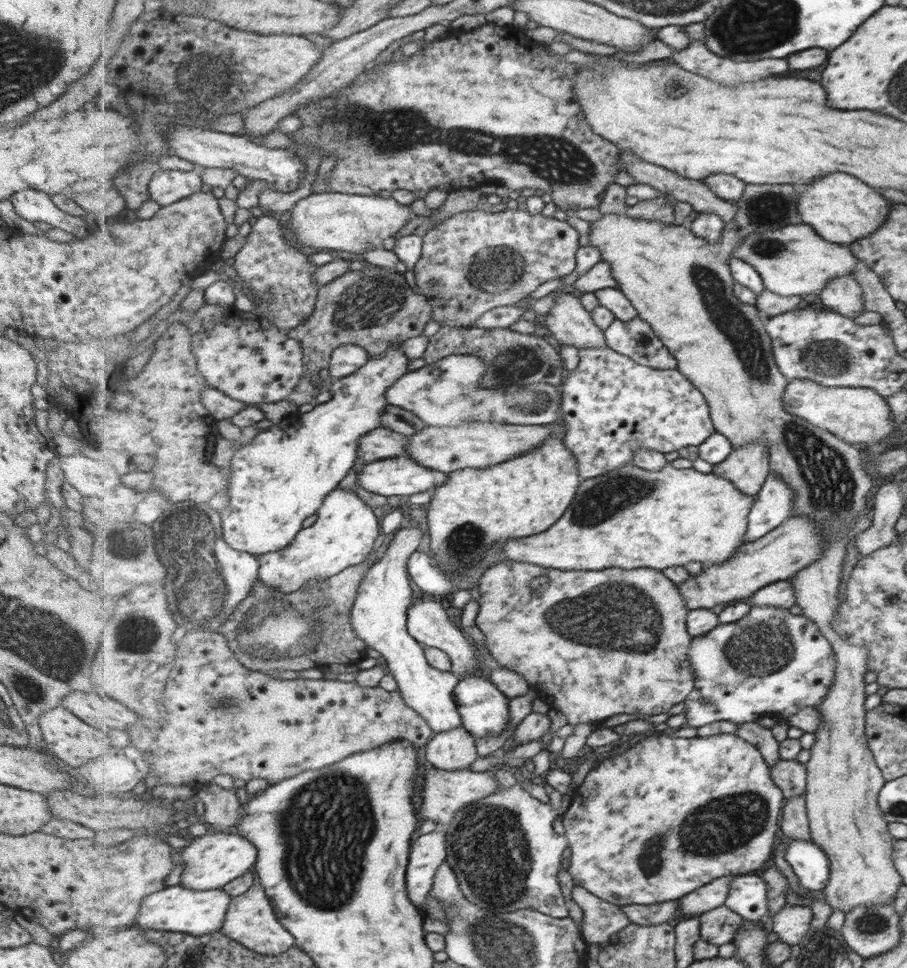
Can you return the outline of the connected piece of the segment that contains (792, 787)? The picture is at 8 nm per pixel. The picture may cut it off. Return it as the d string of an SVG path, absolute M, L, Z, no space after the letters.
M778 760L770 770L770 776L787 799L804 794L806 768L793 760Z

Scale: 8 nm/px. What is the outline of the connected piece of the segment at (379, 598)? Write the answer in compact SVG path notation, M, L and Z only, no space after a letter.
M407 526L396 530L387 539L383 548L384 556L372 565L361 584L358 597L351 609L351 624L356 636L385 659L388 673L397 680L398 690L407 705L422 714L437 734L462 726L462 714L459 713L455 696L461 679L453 670L441 671L434 668L426 657L424 645L408 628L408 612L413 604L408 563L410 556L419 550L423 538L424 530L421 527Z

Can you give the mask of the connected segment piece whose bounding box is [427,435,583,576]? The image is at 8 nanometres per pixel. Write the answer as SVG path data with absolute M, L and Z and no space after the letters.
M555 435L543 446L506 463L449 474L449 480L432 491L427 510L434 565L453 576L479 562L497 542L549 530L568 511L582 481L579 458Z

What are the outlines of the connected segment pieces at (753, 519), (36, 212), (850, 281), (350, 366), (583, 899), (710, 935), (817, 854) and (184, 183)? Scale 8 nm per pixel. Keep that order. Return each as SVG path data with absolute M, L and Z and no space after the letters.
M770 473L750 512L746 542L761 539L794 514L794 492L786 482Z
M21 190L15 192L8 200L13 205L15 214L29 223L44 222L55 229L66 229L76 238L83 238L89 234L92 218L67 216L65 212L57 210L55 204L49 200L47 194L35 190Z
M852 275L838 276L826 283L821 292L821 304L846 318L855 317L863 308L863 293Z
M345 344L332 352L328 372L333 379L348 377L357 372L369 359L371 355L357 344Z
M577 884L571 889L571 900L583 913L582 936L589 946L608 942L614 934L632 923L621 906L599 898Z
M720 906L700 915L701 939L715 945L725 945L735 940L745 918L728 906Z
M783 838L787 843L784 859L808 892L821 891L829 880L830 863L825 851L815 841Z
M159 169L149 184L149 193L152 201L166 207L199 193L201 186L203 190L203 182L198 170Z

